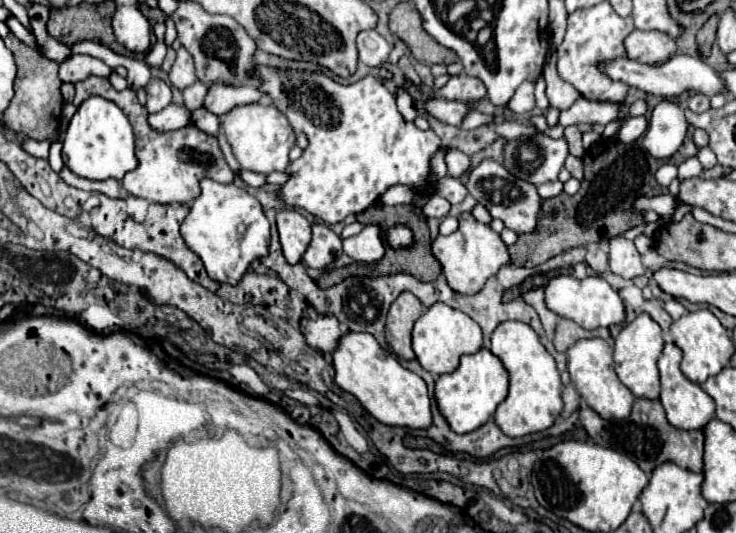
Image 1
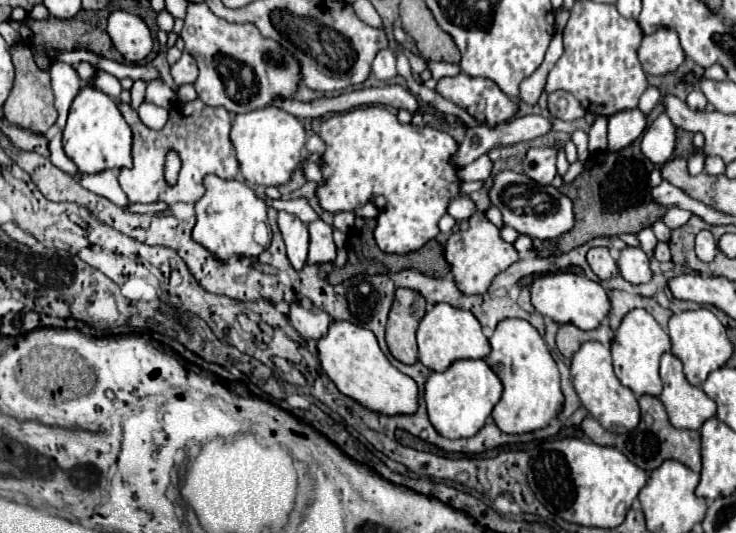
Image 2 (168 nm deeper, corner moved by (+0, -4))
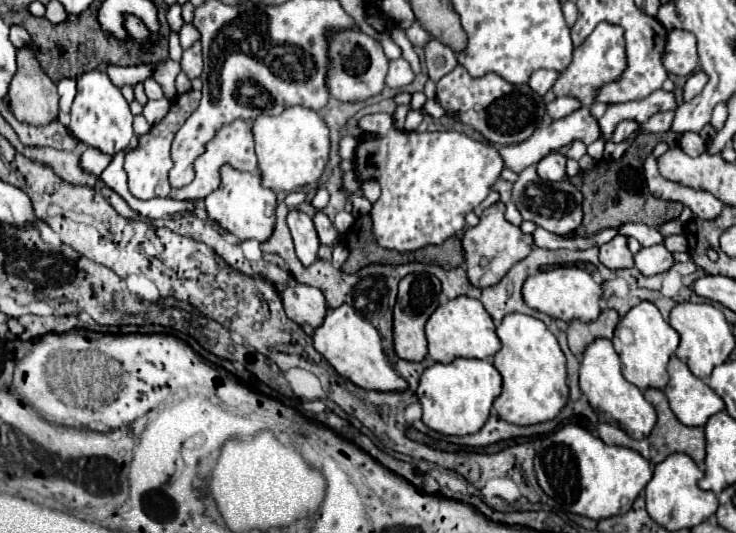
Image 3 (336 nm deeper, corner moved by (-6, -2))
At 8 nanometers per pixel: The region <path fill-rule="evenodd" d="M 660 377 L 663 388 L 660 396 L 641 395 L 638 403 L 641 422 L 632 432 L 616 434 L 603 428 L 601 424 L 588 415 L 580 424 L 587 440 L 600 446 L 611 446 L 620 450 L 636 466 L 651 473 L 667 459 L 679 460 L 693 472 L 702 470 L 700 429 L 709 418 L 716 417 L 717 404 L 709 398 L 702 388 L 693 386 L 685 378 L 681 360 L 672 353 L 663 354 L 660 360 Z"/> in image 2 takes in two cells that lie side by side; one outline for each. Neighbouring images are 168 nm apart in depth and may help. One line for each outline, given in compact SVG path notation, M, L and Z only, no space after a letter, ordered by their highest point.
M672 353L663 354L660 360L660 377L663 388L659 397L664 404L669 422L679 429L700 431L701 426L709 418L716 417L717 404L709 398L702 388L693 386L685 378L681 360Z
M641 395L638 397L638 403L641 411L641 422L632 432L625 434L616 434L603 428L601 424L588 415L580 424L582 432L585 433L587 440L593 441L600 446L611 446L620 450L634 462L636 466L651 473L655 468L659 468L662 462L667 459L679 460L688 466L693 472L700 473L702 470L701 458L701 435L700 431L679 429L672 426L669 422L664 404L659 397L651 395Z

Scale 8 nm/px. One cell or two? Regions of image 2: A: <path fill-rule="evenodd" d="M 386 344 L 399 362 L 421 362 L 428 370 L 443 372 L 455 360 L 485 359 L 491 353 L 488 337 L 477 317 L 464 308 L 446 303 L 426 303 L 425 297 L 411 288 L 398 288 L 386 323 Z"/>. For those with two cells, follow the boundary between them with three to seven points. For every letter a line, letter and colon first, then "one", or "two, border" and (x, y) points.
A: two, border (429, 305), (415, 330), (418, 361)

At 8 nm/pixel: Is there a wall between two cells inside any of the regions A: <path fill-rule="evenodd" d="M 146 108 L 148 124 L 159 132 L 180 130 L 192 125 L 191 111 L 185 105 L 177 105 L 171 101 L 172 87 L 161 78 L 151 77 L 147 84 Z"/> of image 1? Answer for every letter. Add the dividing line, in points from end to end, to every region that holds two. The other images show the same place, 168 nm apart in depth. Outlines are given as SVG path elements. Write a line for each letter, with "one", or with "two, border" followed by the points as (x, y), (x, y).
A: two, border (172, 103), (161, 111), (148, 113)

